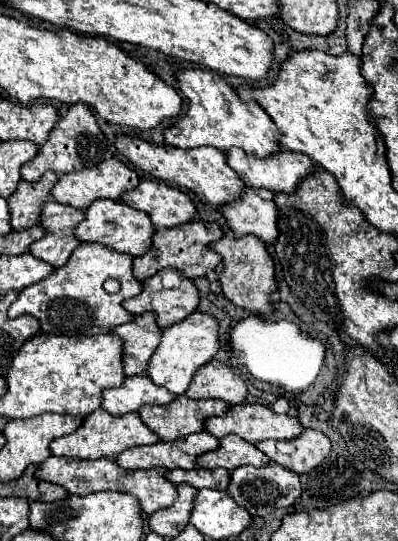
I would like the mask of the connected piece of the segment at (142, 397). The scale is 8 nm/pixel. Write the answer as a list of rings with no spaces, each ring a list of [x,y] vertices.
[[[130,376],[124,380],[120,388],[104,390],[102,408],[108,410],[112,416],[122,416],[128,412],[136,412],[140,406],[146,404],[168,404],[176,400],[176,394],[166,392],[158,384],[152,384],[148,376]]]

